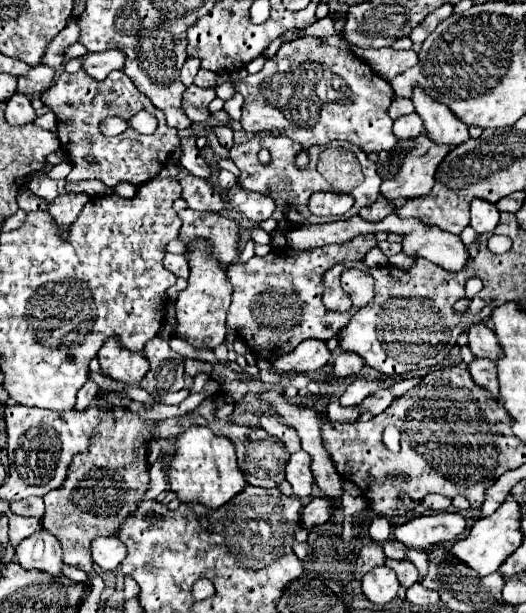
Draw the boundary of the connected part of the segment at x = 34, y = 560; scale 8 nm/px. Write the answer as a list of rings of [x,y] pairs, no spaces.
[[[40,530],[30,538],[22,540],[16,548],[14,562],[18,562],[26,570],[48,572],[50,576],[62,576],[62,548],[52,534]]]

